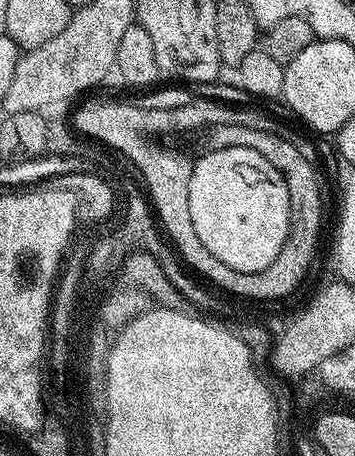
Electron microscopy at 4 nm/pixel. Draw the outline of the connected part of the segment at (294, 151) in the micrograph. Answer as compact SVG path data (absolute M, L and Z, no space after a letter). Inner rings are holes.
M175 87L154 91L149 93L152 94L147 99L147 103L151 107L145 107L141 103L110 103L107 99L99 99L96 103L83 103L76 109L75 115L73 111L74 130L90 140L98 141L104 148L110 149L112 152L121 151L126 156L124 158L136 169L136 172L141 173L147 185L145 189L150 204L162 232L172 246L187 255L194 274L203 275L208 280L205 280L208 284L214 288L223 289L221 291L228 296L235 295L255 301L277 301L295 292L311 267L315 250L319 247L319 234L323 231L323 191L319 188L319 175L315 172L310 157L297 144L290 143L285 136L279 135L283 131L282 125L277 120L270 119L263 111L254 111L251 107L223 107L211 99L205 99ZM202 127L215 127L207 135L208 144L206 146L210 150L253 149L257 153L261 153L261 157L265 157L265 161L269 161L269 165L273 165L273 169L277 169L277 173L281 173L281 177L285 181L285 189L289 189L291 228L285 237L285 245L281 245L281 251L277 253L276 260L268 268L261 269L257 273L241 273L240 270L231 269L229 265L225 265L223 261L214 257L213 253L210 253L209 249L202 244L201 237L198 236L193 226L192 213L189 210L189 181L194 167L192 160L187 159L181 153L175 153L151 141L145 141L139 135L139 131L156 131L159 135L171 135L174 131L199 131ZM235 127L244 127L247 130L247 136L244 139L234 139L231 134L234 133Z

